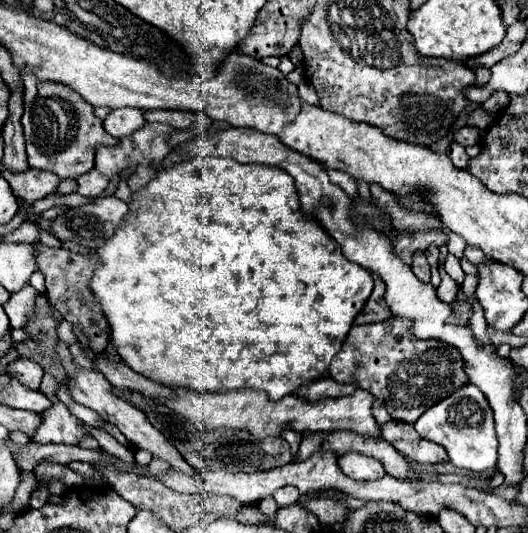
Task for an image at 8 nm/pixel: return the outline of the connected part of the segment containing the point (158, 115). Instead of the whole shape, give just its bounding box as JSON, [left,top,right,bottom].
[143,110,195,130]

